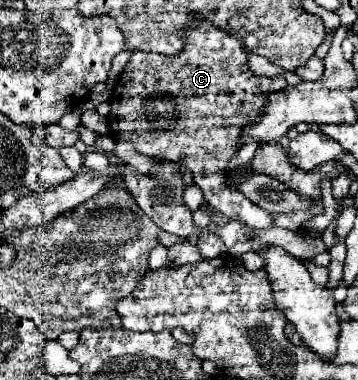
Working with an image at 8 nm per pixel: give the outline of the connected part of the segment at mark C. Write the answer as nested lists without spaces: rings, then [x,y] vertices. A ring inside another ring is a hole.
[[[192,19],[186,37],[186,51],[180,53],[178,57],[164,57],[158,53],[144,53],[144,51],[134,51],[130,55],[110,99],[112,107],[108,115],[110,135],[116,141],[132,141],[136,151],[140,151],[142,155],[172,159],[188,167],[188,171],[192,171],[194,183],[202,189],[206,203],[214,211],[224,213],[234,221],[242,221],[248,227],[272,227],[272,215],[268,211],[254,205],[242,193],[236,193],[232,189],[226,191],[224,179],[216,179],[214,173],[220,173],[222,167],[226,167],[228,159],[238,151],[244,119],[250,113],[248,103],[254,103],[258,93],[272,93],[284,89],[286,85],[288,83],[282,75],[276,77],[254,75],[248,63],[246,49],[234,37],[228,37],[224,31],[218,31],[216,27],[212,27],[212,23],[204,19]]]

